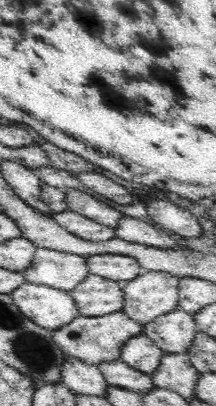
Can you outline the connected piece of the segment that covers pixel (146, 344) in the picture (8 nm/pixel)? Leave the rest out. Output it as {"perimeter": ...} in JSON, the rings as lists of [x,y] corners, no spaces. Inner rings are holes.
{"perimeter":[[[144,334],[127,340],[121,350],[121,359],[136,370],[151,375],[158,370],[165,354]]]}

